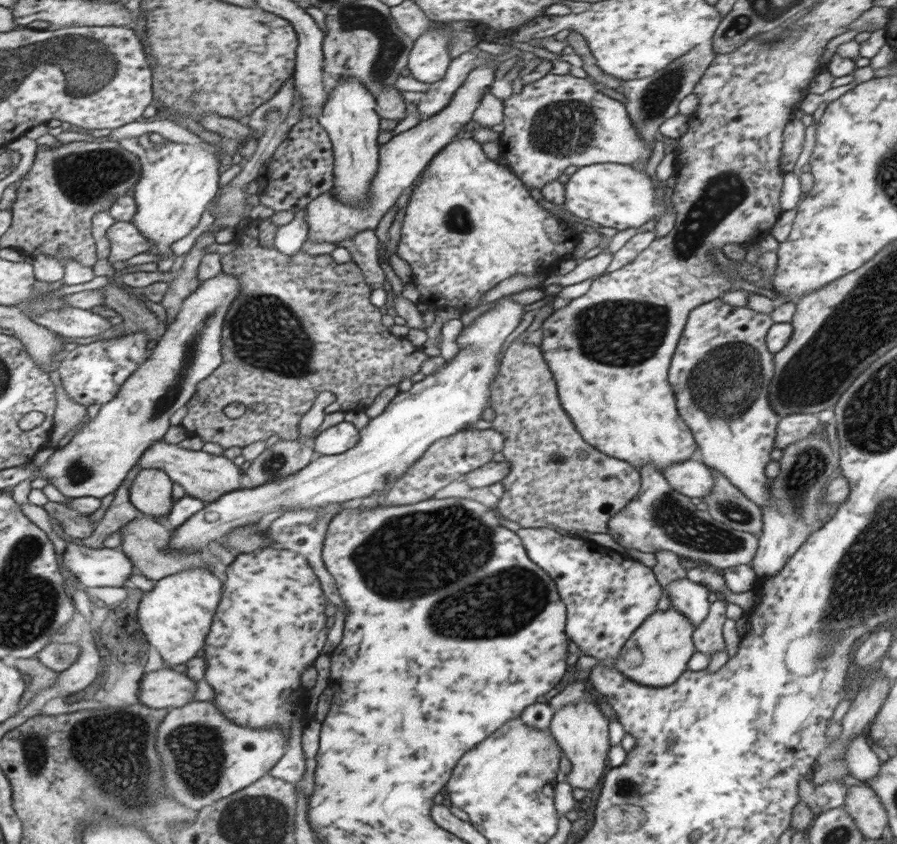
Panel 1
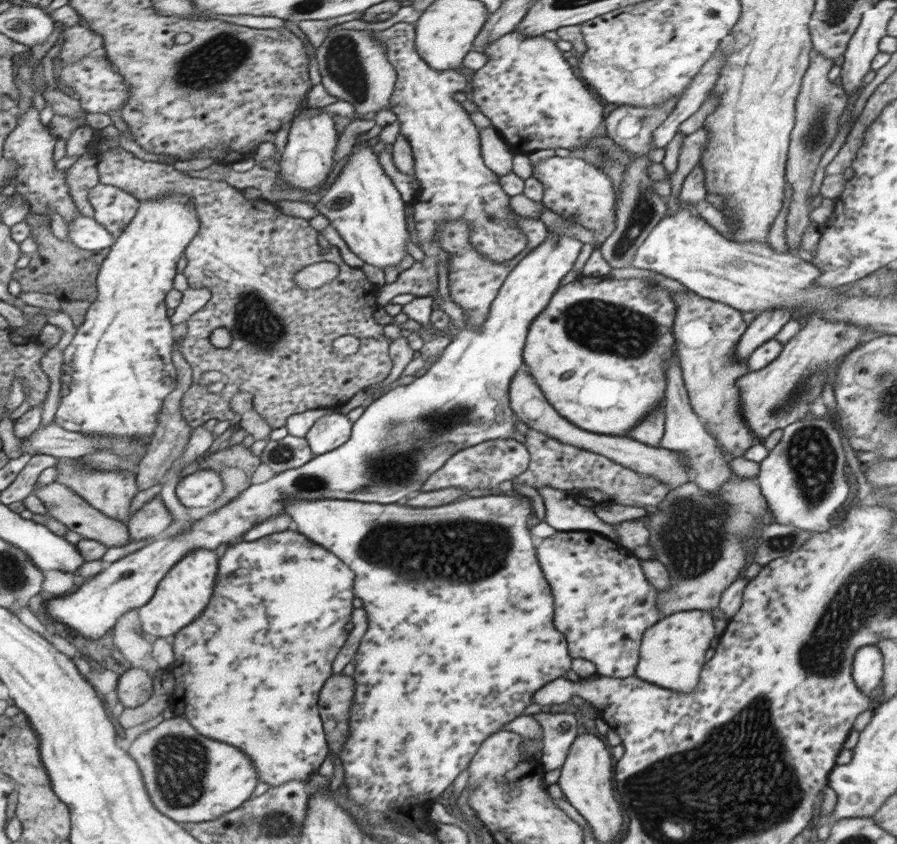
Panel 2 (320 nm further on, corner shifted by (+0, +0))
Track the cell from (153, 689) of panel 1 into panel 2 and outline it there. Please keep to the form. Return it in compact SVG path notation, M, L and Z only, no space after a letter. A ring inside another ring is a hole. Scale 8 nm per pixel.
M134 666L120 675L115 690L125 708L137 708L154 696L152 673Z

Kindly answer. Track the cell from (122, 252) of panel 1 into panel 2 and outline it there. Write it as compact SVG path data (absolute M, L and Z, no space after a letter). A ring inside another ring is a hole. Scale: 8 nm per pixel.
M82 213L68 224L68 238L77 249L89 251L111 248L116 240L94 218Z

